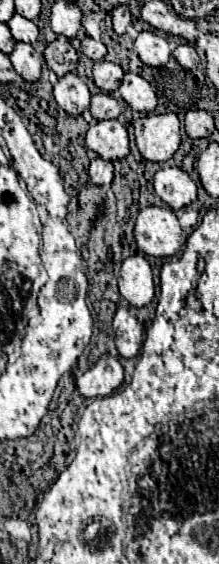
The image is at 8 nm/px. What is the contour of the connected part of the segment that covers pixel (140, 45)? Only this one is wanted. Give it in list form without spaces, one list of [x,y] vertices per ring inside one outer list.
[[[144,30],[138,34],[134,48],[136,48],[140,60],[148,66],[164,66],[172,54],[168,40],[162,34],[150,32],[150,30]]]

